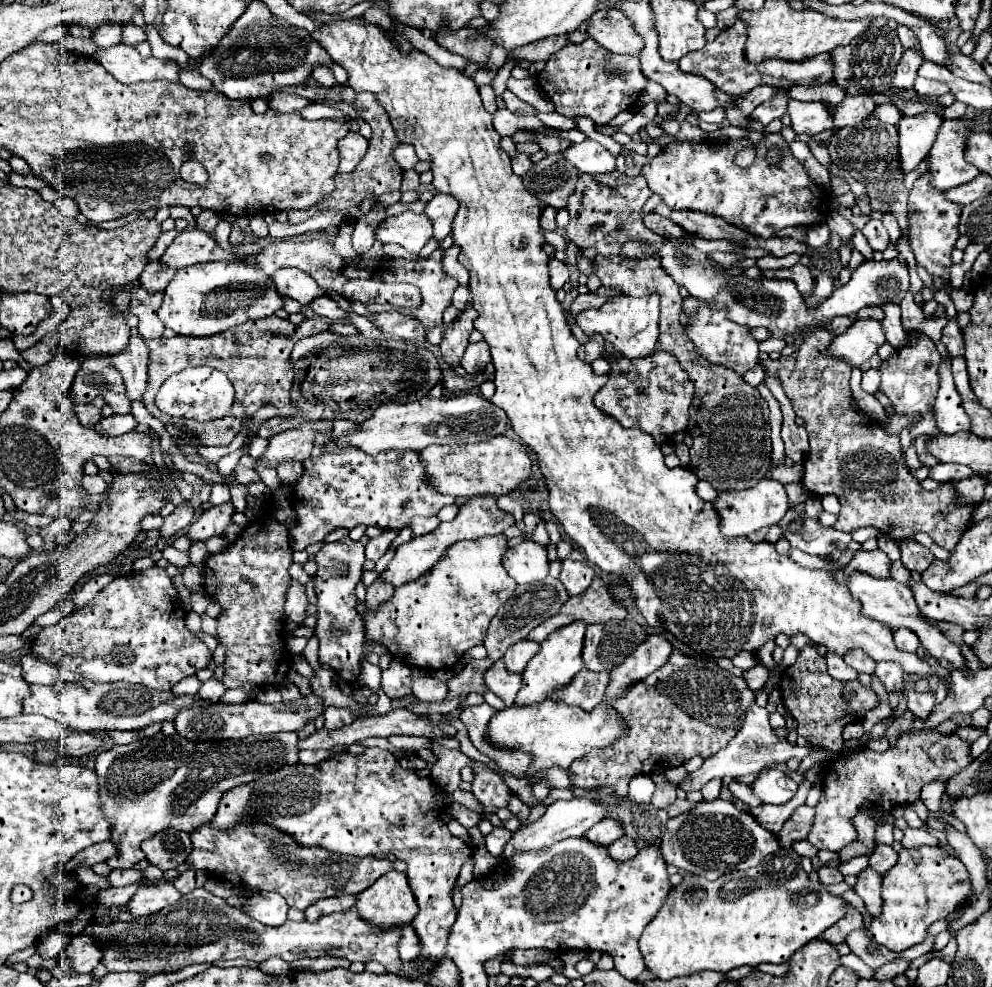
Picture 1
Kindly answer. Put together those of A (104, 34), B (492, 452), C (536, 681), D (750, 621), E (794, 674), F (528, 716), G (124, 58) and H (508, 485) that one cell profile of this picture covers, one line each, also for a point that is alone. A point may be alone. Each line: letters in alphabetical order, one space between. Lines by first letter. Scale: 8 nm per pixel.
A
B H
C
D
E
F
G

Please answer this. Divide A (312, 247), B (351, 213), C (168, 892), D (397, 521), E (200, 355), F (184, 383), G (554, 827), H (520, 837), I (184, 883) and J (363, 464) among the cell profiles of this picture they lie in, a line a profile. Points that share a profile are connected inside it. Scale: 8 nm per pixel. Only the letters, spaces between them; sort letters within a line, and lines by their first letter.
A
B
C
D J
E
F
G H
I

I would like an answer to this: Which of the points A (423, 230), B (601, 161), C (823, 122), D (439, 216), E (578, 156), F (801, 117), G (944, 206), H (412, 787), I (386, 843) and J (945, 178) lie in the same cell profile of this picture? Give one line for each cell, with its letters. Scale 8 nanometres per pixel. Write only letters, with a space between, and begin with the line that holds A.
A
B E
C F
D
G
H I
J

